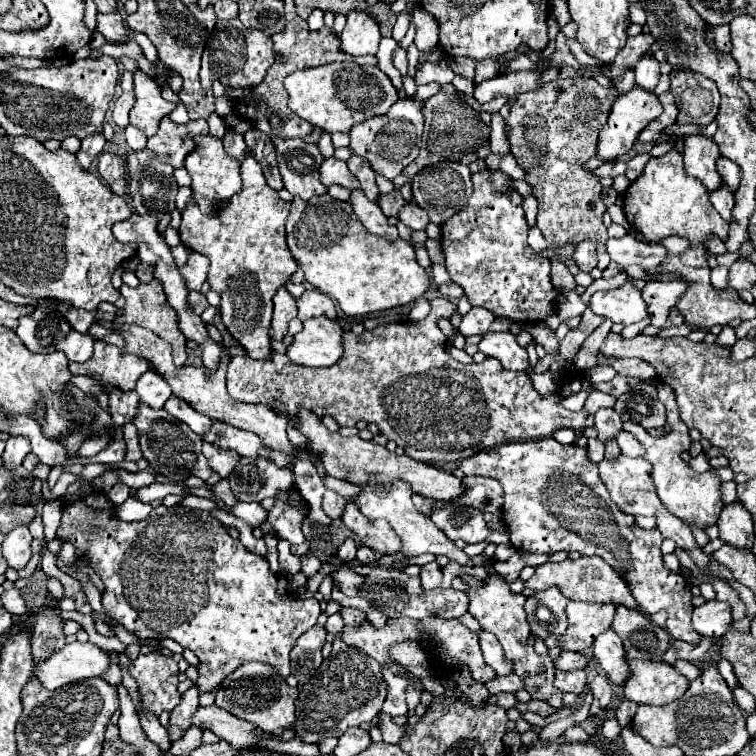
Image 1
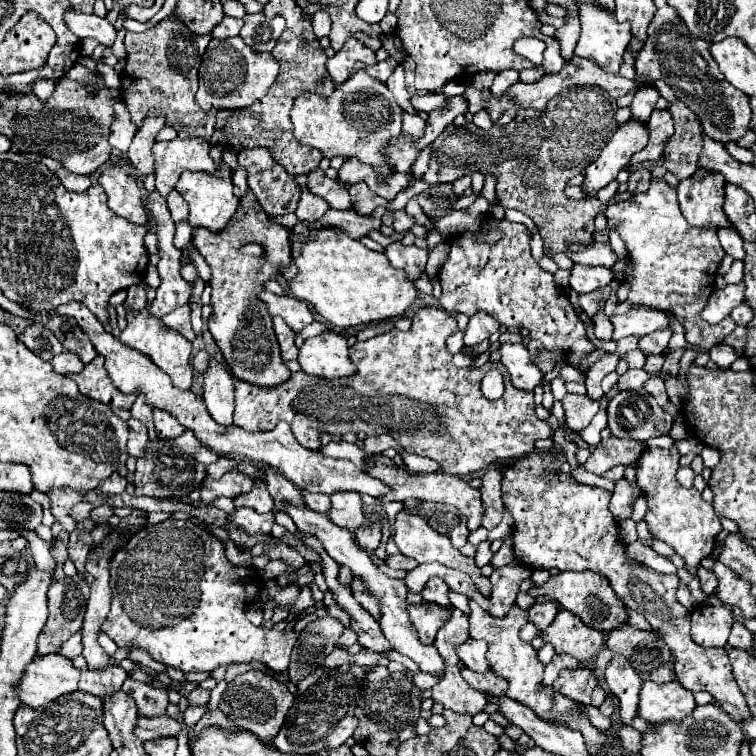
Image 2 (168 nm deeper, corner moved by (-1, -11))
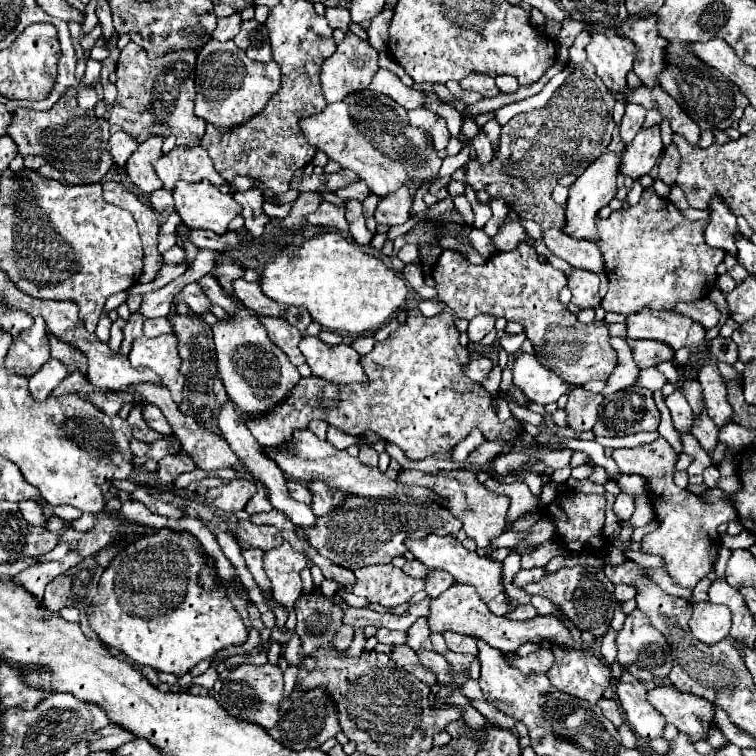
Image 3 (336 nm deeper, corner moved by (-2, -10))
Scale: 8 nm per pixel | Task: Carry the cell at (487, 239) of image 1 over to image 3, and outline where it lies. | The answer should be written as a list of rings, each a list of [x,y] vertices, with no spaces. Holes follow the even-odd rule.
[[[520,242],[510,252],[496,252],[480,266],[470,266],[468,260],[458,250],[444,250],[434,266],[432,278],[436,280],[438,300],[446,308],[450,308],[450,312],[456,318],[472,320],[476,314],[494,314],[494,316],[504,316],[506,320],[520,322],[524,326],[526,336],[532,340],[536,348],[538,360],[574,386],[584,386],[590,380],[606,380],[616,368],[616,352],[608,344],[610,336],[608,336],[608,328],[604,326],[604,322],[596,322],[594,326],[578,322],[578,318],[558,298],[560,290],[568,282],[566,276],[560,270],[554,270],[554,266],[550,264],[542,264],[538,260],[536,250],[528,242]]]

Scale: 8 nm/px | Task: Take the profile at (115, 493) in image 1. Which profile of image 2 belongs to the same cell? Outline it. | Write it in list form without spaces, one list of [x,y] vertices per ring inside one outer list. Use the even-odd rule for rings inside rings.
[[[113,473],[111,477],[107,477],[107,479],[97,487],[97,491],[105,493],[105,495],[117,495],[117,493],[123,493],[123,491],[125,491],[125,485],[127,485],[127,479],[121,477],[119,473]]]

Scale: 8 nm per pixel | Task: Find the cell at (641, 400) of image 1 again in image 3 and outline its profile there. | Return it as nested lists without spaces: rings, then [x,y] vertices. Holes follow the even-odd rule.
[[[630,386],[604,398],[598,408],[596,436],[626,436],[654,432],[660,426],[660,412],[652,400],[652,390]]]

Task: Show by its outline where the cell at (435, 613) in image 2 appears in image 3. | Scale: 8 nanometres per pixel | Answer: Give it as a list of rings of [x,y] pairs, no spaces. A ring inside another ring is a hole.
[[[418,618],[418,620],[410,626],[406,644],[408,644],[412,650],[420,650],[420,648],[432,650],[432,648],[430,648],[430,628],[428,628],[428,620],[426,620],[426,618]]]

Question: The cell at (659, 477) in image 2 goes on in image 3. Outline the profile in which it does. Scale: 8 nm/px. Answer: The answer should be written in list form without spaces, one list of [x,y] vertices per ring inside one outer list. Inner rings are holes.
[[[656,440],[650,444],[640,444],[636,448],[620,448],[612,454],[622,474],[638,474],[648,484],[648,500],[654,508],[658,528],[644,536],[642,550],[648,554],[658,554],[666,560],[666,572],[684,588],[694,588],[714,566],[720,538],[718,526],[736,520],[736,510],[724,498],[726,494],[718,488],[708,490],[706,496],[696,496],[690,490],[678,488],[672,480],[678,454],[666,440]]]

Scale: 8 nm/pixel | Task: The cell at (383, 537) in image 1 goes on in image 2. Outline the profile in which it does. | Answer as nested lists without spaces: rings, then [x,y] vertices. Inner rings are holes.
[[[333,493],[327,517],[349,531],[363,523],[363,503],[359,493]]]

